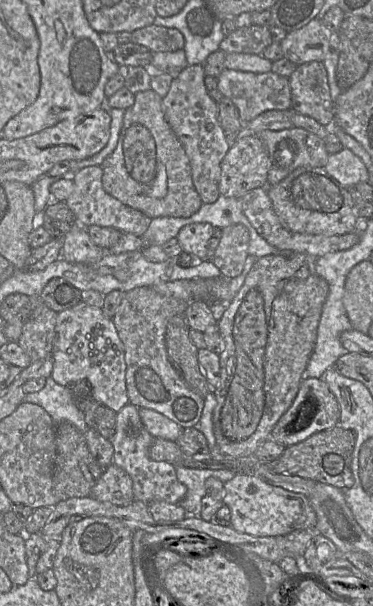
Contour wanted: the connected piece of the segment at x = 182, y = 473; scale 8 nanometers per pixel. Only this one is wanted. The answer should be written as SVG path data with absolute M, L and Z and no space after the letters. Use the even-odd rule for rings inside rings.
M176 466L178 480L187 488L186 496L177 504L182 506L188 516L200 517L201 501L205 495L205 481L214 477L223 483L232 479L236 471L231 468L209 469Z

